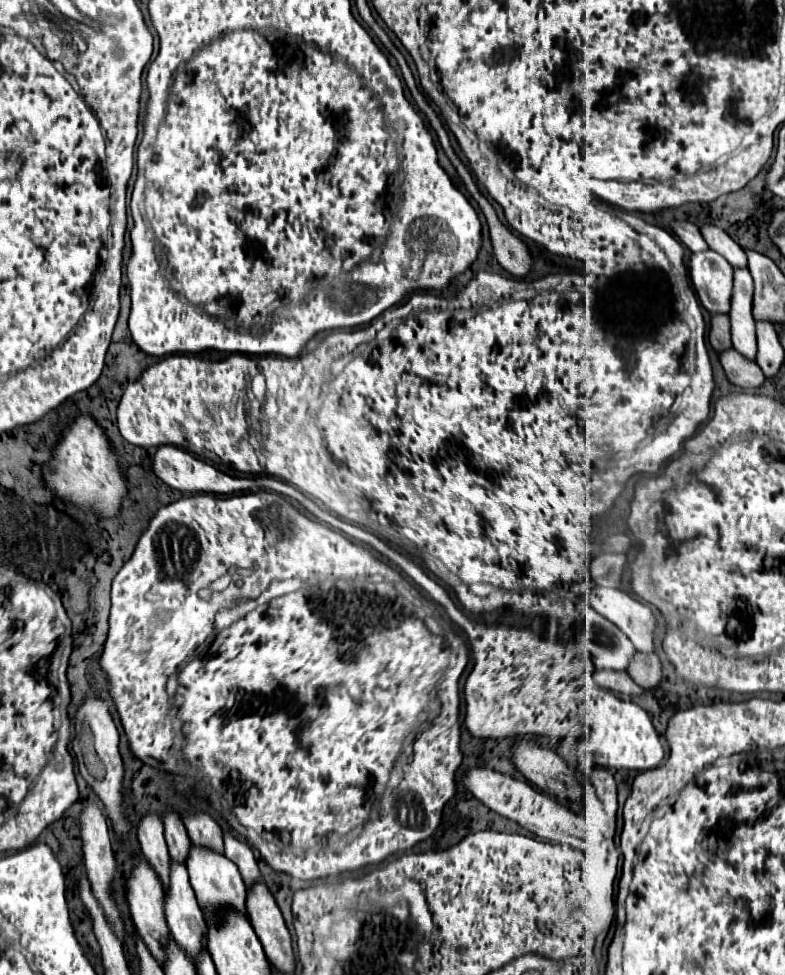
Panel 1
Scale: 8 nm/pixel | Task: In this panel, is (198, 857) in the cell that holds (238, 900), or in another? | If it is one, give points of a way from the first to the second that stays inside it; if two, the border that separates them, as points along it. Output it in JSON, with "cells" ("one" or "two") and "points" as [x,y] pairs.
{"cells":"one","points":[[218,880]]}

